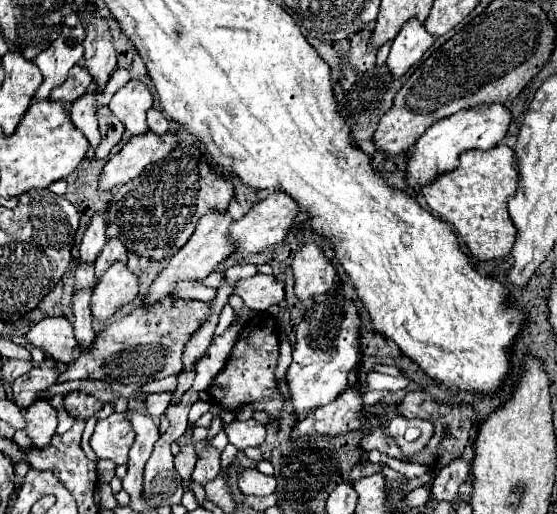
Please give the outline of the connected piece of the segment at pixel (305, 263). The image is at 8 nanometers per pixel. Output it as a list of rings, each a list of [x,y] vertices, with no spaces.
[[[313,241],[295,253],[291,267],[295,275],[295,293],[305,305],[313,303],[317,295],[325,295],[337,277],[331,259],[327,259],[323,249]]]

